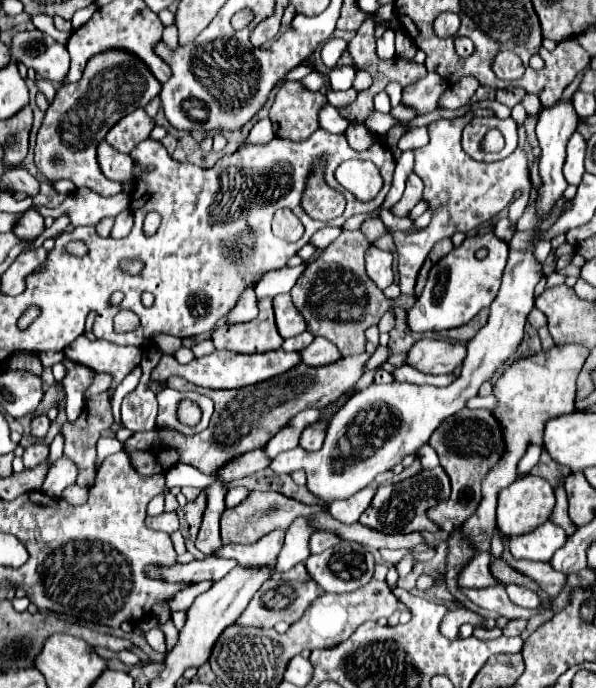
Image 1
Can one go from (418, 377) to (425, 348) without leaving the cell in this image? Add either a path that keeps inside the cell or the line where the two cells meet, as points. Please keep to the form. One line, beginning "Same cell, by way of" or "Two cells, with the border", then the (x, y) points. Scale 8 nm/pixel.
Two cells, with the border (406, 364), (411, 365), (412, 367), (415, 367), (416, 369), (423, 371), (424, 373), (431, 373), (434, 375), (454, 374)

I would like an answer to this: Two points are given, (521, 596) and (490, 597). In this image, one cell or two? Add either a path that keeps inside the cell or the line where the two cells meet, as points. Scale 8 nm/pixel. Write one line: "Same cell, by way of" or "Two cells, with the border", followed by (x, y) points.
Two cells, with the border (505, 586), (507, 594), (510, 596), (511, 602), (515, 603), (515, 606), (527, 607), (531, 610), (537, 609), (539, 606), (542, 606)

